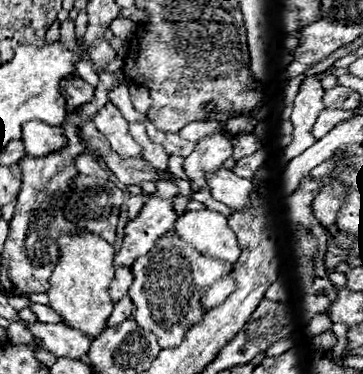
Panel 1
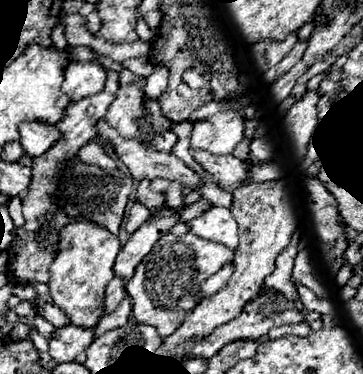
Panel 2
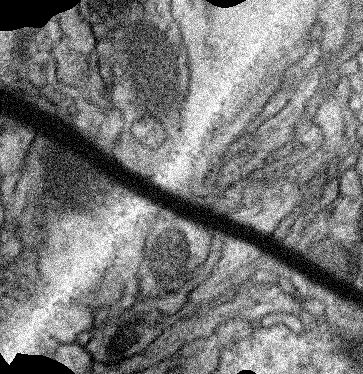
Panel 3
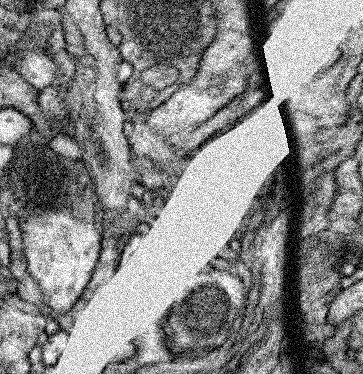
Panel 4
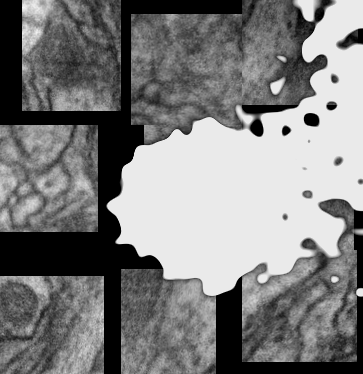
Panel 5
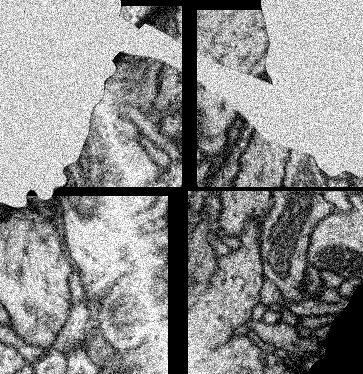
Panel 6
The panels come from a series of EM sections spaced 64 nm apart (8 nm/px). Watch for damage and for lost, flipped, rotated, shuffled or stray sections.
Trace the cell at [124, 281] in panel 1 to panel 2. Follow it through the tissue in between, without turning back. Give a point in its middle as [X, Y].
[115, 293]

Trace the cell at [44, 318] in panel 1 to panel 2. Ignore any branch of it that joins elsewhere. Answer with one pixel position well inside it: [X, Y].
[53, 314]

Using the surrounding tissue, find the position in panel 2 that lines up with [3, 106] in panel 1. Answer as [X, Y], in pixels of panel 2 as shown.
[5, 106]

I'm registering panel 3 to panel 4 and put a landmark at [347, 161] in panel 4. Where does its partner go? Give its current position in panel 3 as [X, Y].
[351, 169]

